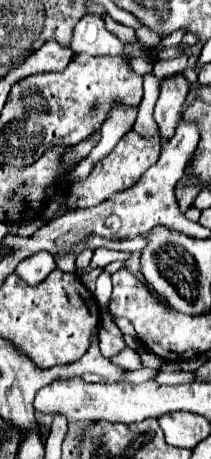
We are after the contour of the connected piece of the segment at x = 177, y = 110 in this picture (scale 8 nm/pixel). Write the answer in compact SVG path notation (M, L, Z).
M181 75L163 79L161 95L153 109L153 119L157 121L163 137L171 137L175 133L175 127L181 121L181 105L187 93L189 93L189 83Z

